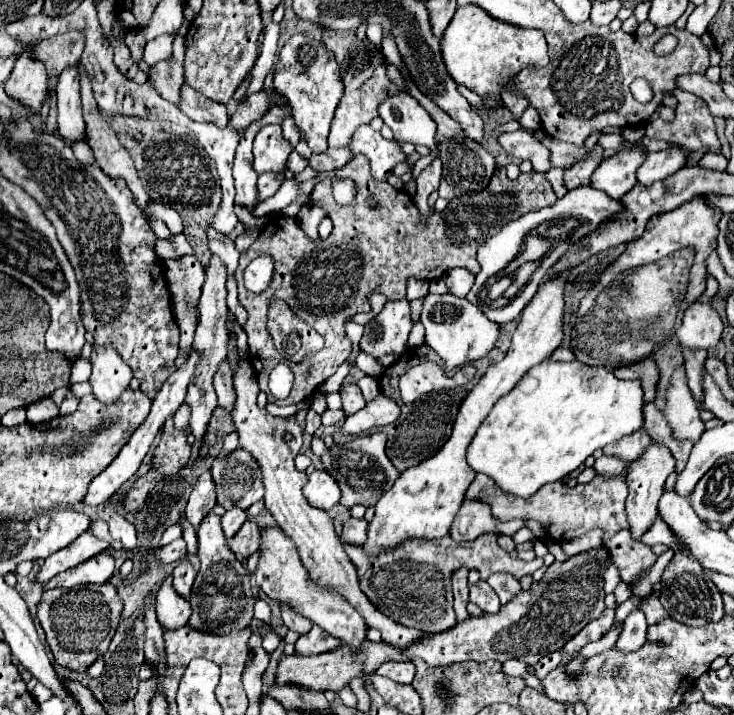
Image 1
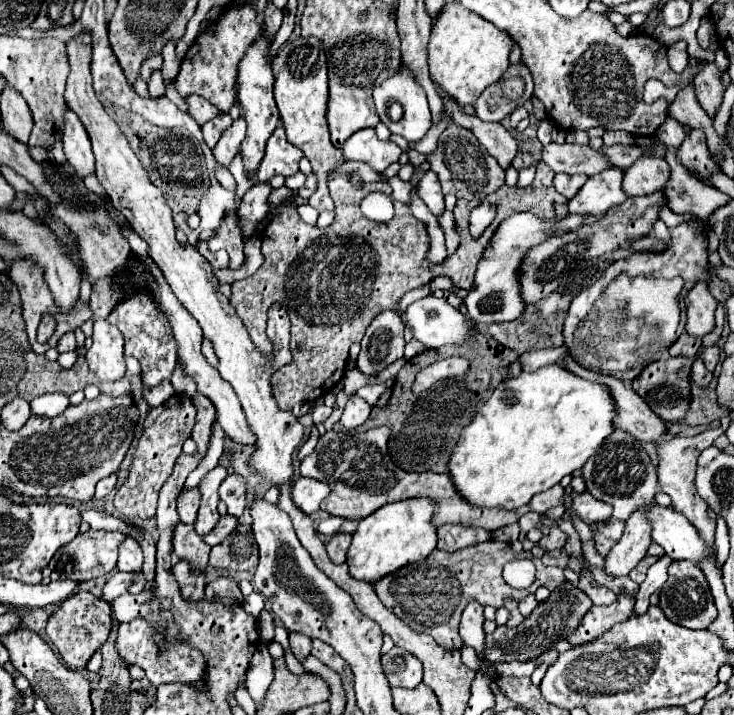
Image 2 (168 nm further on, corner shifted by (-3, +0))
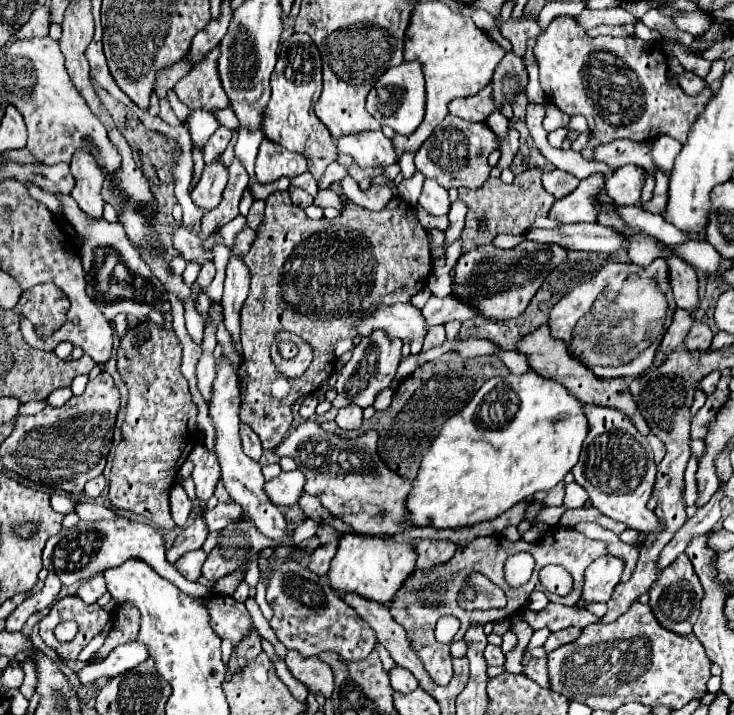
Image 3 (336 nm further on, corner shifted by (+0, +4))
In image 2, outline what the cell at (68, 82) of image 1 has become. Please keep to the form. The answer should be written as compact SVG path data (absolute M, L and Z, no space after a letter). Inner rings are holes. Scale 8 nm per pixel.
M69 108L63 132L63 150L79 178L87 178L89 174L95 172L95 156L91 150L91 140L87 138L87 132L83 130L79 118L75 118L75 114Z

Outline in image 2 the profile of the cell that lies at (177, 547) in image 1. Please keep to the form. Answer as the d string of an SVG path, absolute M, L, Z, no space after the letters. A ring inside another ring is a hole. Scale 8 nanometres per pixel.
M115 572L103 586L101 590L101 600L105 602L111 602L115 600L117 596L125 594L127 592L127 586L131 584L131 574L123 574L123 572Z

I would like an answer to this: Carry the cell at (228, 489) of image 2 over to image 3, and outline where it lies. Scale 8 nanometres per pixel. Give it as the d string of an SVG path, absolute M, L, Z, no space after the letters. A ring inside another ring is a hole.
M234 500L218 502L216 508L206 510L206 524L212 532L226 528L228 524L234 524L240 518L242 518L242 510L240 510L240 506L236 506Z

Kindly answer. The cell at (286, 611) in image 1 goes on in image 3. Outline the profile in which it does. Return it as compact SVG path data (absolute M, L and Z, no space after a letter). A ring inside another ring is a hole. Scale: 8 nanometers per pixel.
M288 650L286 666L290 668L292 676L304 682L312 692L322 692L326 698L332 694L334 688L332 670L320 658L300 658L300 654Z

